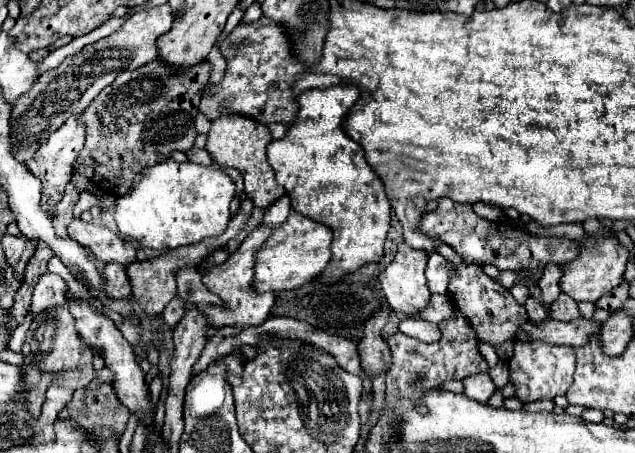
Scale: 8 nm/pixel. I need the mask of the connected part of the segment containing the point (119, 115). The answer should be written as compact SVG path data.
M159 59L135 69L121 73L115 83L105 87L93 103L79 115L81 123L85 125L85 147L79 153L79 159L75 161L75 171L85 175L89 183L95 189L101 189L103 193L121 197L131 189L133 177L149 165L161 163L171 157L173 151L189 151L193 147L193 141L197 137L195 133L195 115L199 107L199 91L209 81L209 65L203 61L189 69L173 69Z

